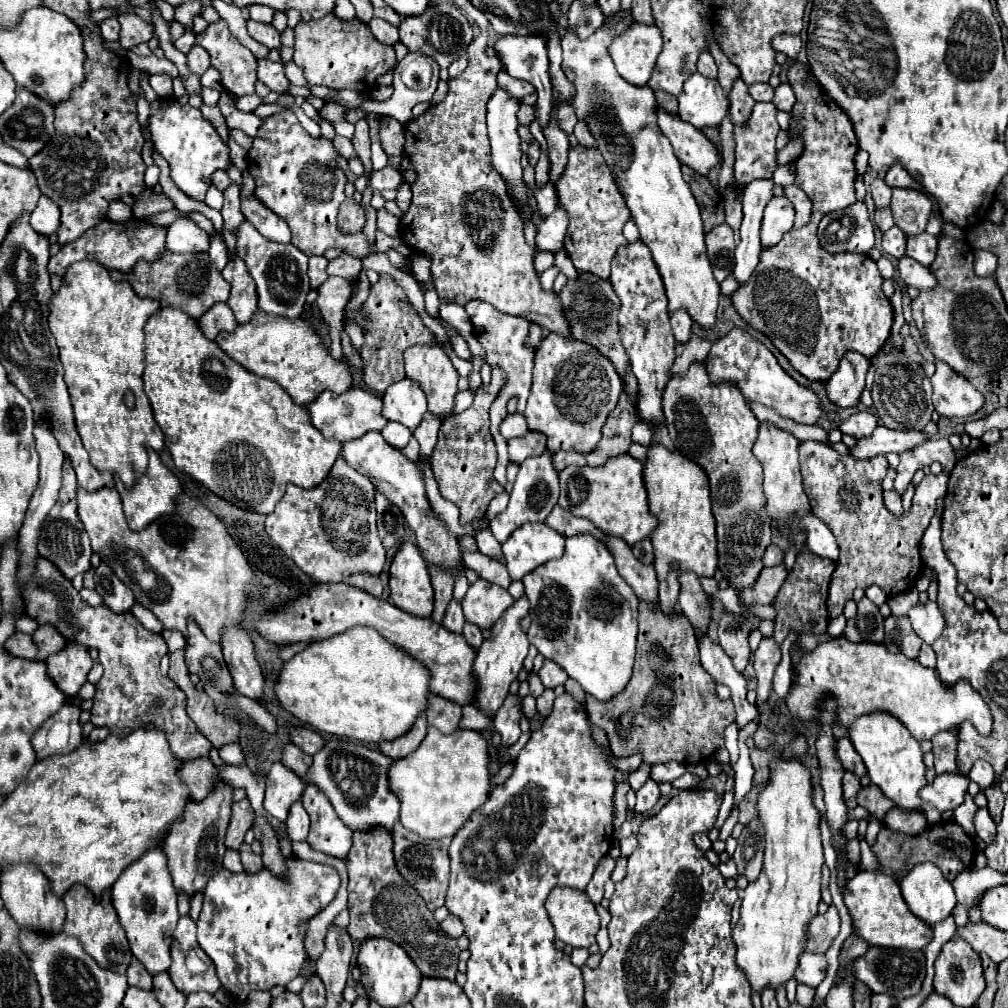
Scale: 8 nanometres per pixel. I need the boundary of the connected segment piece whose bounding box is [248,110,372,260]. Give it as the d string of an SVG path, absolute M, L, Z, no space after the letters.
M284 110L276 116L264 118L264 124L258 132L258 136L254 138L254 146L248 152L248 170L256 180L256 196L272 210L276 212L280 218L286 220L286 224L290 226L292 232L292 244L302 250L306 256L320 256L324 250L328 248L340 248L346 254L352 254L356 258L366 258L372 248L370 242L366 238L364 232L356 232L356 234L344 234L338 230L336 226L336 212L338 206L342 204L344 196L344 184L346 184L346 174L342 170L338 170L336 166L336 158L338 152L334 150L330 140L314 140L312 136L308 136L308 132L300 126L298 118Z

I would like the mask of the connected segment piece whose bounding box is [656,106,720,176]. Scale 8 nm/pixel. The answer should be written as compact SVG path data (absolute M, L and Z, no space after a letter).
M660 106L658 112L658 126L662 134L670 140L676 158L682 164L688 164L702 176L708 176L710 168L714 168L720 160L716 146L692 124L680 120L676 114L668 114Z

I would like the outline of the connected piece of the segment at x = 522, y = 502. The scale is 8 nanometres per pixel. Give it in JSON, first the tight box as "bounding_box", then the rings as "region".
{"bounding_box":[488,452,558,544],"region":[[[544,452],[542,456],[526,458],[526,462],[520,464],[520,472],[518,472],[518,478],[516,478],[516,484],[510,494],[510,502],[508,502],[506,510],[500,512],[498,516],[494,516],[490,520],[488,528],[494,534],[494,538],[502,544],[520,524],[544,522],[556,502],[558,502],[558,472],[552,468],[550,452]]]}

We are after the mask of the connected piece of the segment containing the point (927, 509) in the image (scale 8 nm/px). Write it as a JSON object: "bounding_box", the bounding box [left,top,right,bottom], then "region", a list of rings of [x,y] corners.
{"bounding_box":[800,442,948,618],"region":[[[802,442],[800,444],[800,472],[802,472],[802,484],[804,492],[810,498],[810,510],[814,516],[818,516],[836,536],[840,558],[836,560],[836,570],[832,574],[830,592],[828,592],[828,614],[830,618],[836,618],[842,614],[844,604],[852,600],[852,592],[856,588],[868,588],[872,584],[880,586],[888,596],[896,596],[900,592],[912,590],[918,574],[922,572],[922,558],[920,558],[920,538],[928,526],[928,520],[936,512],[936,500],[946,494],[948,474],[928,474],[915,486],[912,506],[908,513],[900,518],[890,514],[890,510],[884,506],[882,500],[882,480],[886,476],[888,462],[884,456],[876,456],[870,460],[854,460],[850,456],[842,456],[836,450],[832,450],[826,442]]]}

